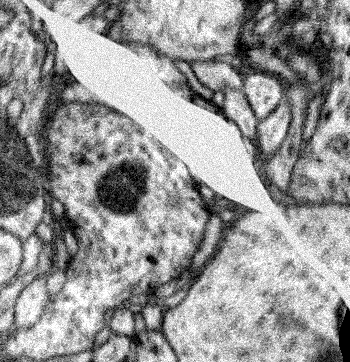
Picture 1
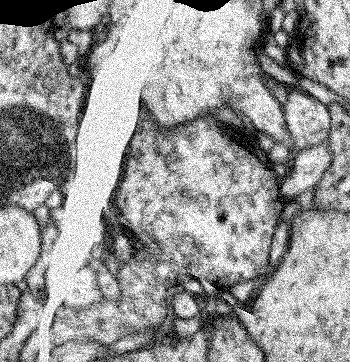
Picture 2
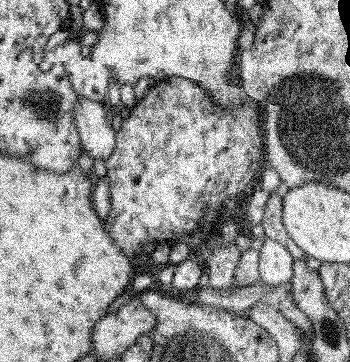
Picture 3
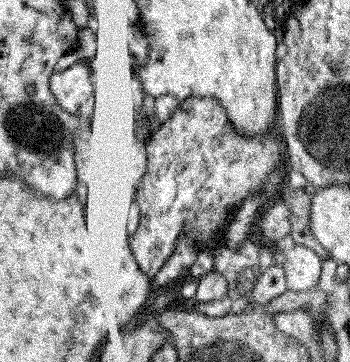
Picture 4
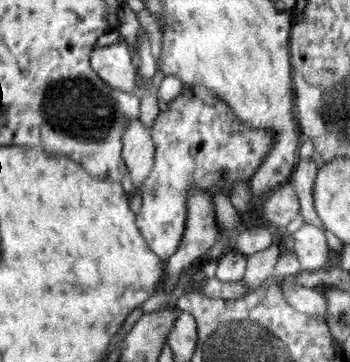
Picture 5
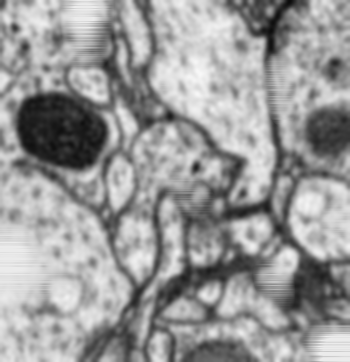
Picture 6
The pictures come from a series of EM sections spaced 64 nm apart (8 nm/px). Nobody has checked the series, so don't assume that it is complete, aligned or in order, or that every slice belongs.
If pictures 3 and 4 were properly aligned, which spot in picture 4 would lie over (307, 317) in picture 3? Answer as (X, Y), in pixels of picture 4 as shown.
(333, 322)

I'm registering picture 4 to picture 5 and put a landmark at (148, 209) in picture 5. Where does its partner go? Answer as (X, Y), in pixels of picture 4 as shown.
(142, 229)

